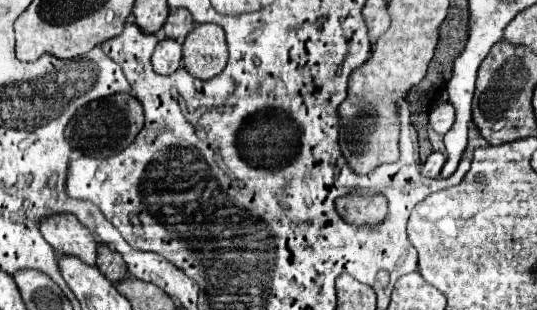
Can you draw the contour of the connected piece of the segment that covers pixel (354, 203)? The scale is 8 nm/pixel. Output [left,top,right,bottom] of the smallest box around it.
[335,192,387,226]

